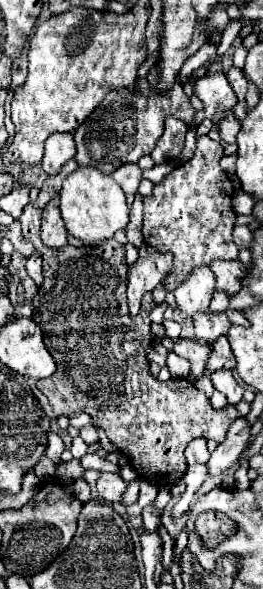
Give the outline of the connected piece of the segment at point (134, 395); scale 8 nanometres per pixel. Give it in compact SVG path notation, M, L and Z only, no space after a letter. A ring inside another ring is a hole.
M70 159L58 175L48 177L40 189L38 203L28 203L20 217L24 237L34 243L44 257L44 283L32 301L32 319L42 329L44 343L58 365L50 383L42 379L36 385L48 397L56 415L70 415L74 411L88 413L92 423L106 433L114 447L128 455L140 479L156 487L172 485L186 473L186 445L196 437L222 443L240 413L234 405L212 409L210 399L187 379L160 383L150 375L146 351L152 345L148 315L154 303L148 293L140 313L130 317L126 305L128 269L124 245L114 239L98 247L76 249L66 245L58 251L42 245L42 211L59 194L64 179L76 169L78 161Z

